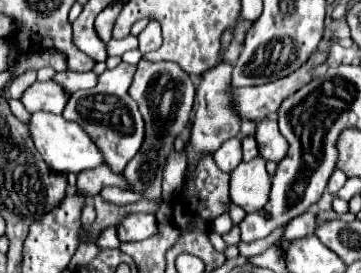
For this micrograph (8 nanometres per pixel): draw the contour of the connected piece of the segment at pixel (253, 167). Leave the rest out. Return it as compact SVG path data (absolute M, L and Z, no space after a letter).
M261 156L251 162L239 164L231 174L231 200L239 204L245 212L257 212L267 204L267 194L271 188L271 178L265 170L265 160Z

